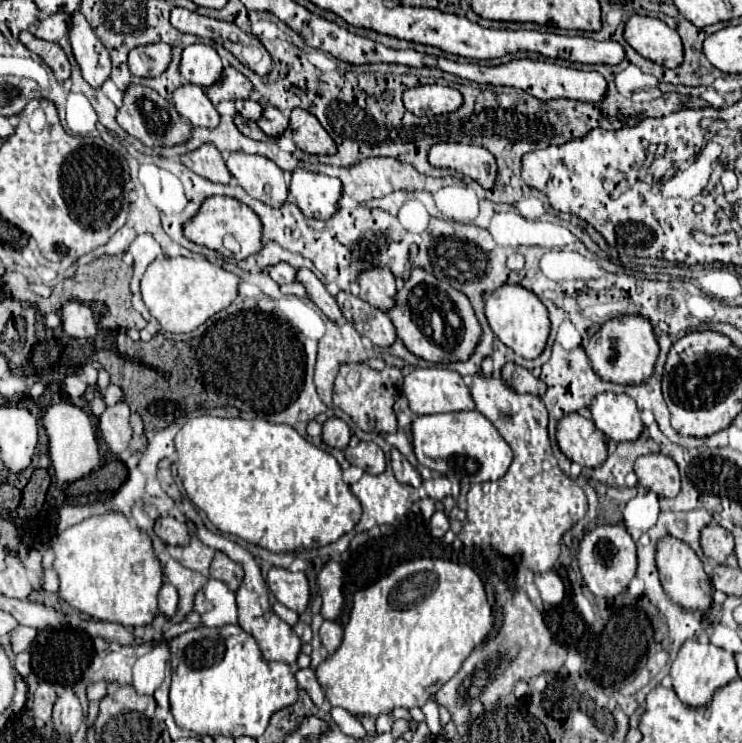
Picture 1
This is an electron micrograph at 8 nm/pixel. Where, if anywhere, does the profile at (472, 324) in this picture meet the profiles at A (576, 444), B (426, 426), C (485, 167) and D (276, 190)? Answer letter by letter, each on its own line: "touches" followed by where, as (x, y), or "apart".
A: apart
B: apart
C: apart
D: apart

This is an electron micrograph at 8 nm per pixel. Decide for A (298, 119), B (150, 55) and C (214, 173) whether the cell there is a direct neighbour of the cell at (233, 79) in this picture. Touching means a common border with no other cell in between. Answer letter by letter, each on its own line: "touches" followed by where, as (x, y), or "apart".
A: apart
B: apart
C: apart

